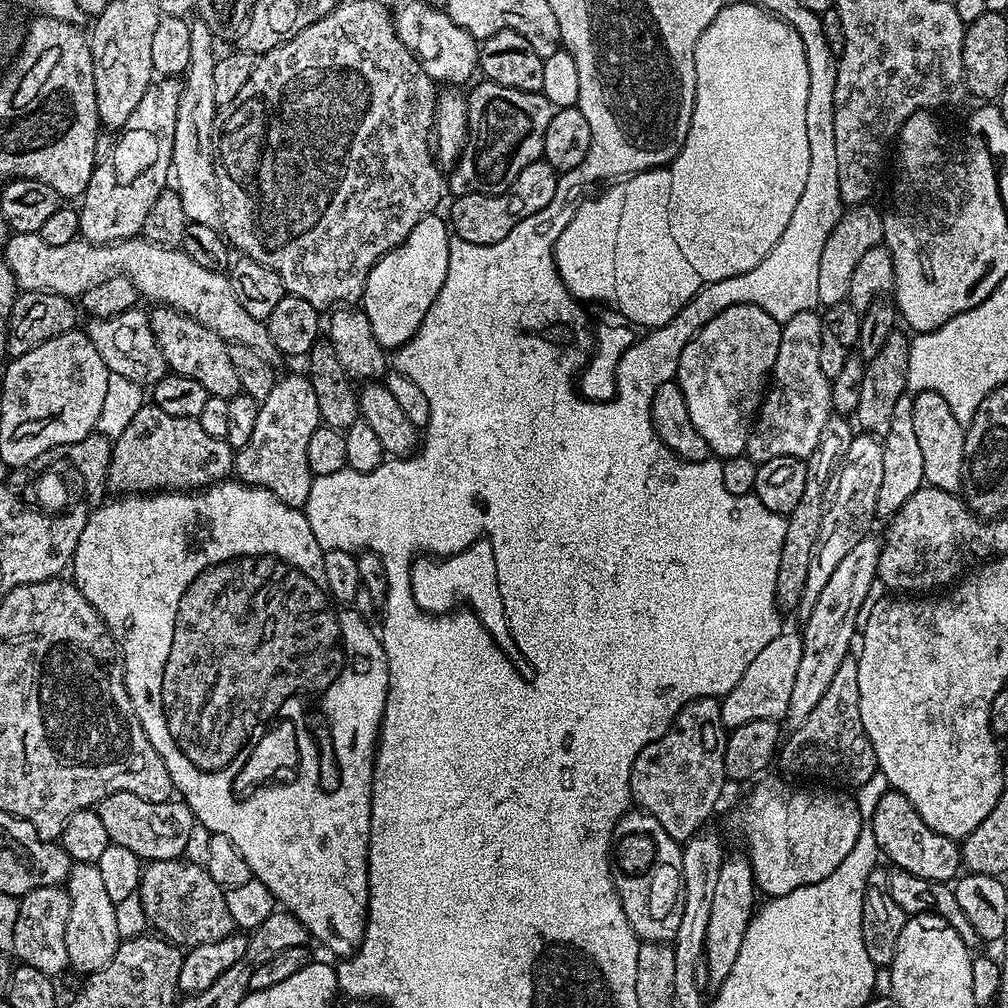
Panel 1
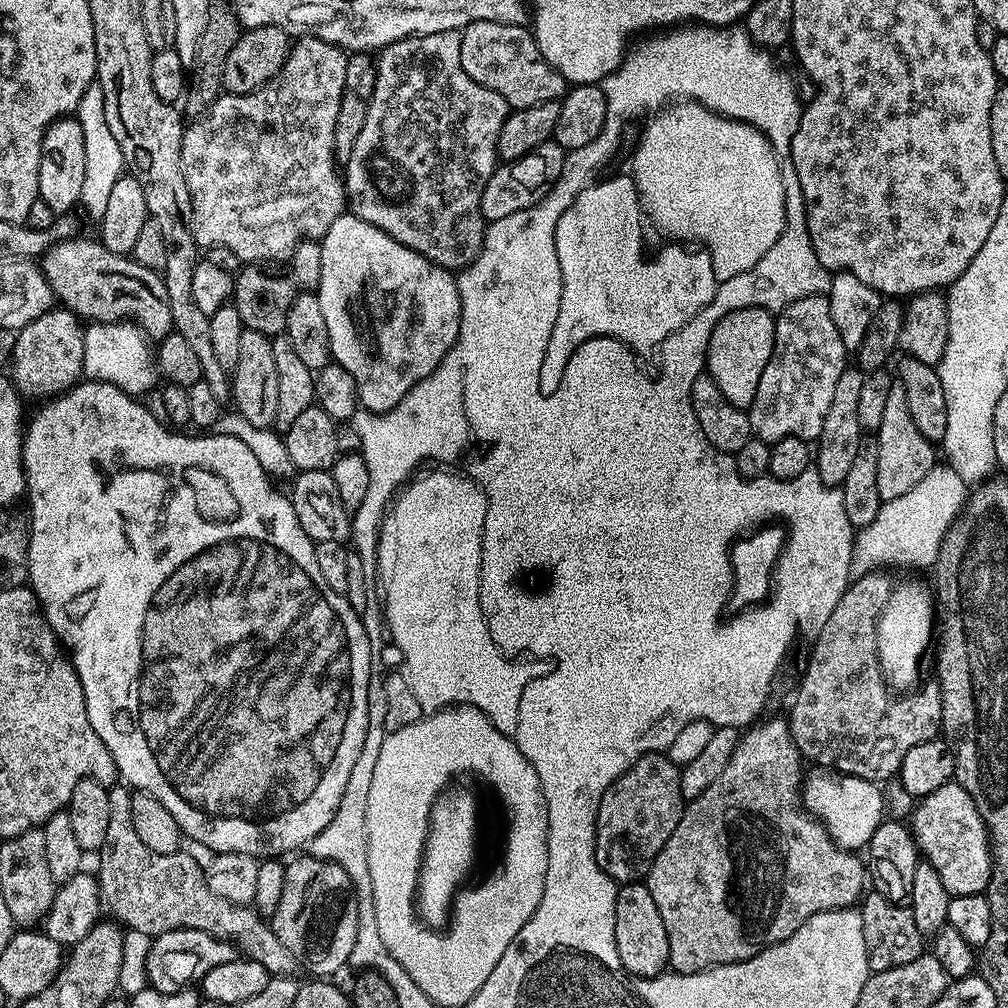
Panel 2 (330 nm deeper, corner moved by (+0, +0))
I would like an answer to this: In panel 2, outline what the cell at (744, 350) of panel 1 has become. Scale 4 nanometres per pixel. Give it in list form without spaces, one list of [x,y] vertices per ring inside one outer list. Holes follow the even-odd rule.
[[[766,308],[734,310],[714,326],[708,343],[706,372],[729,402],[745,410],[751,408],[758,378],[762,378],[762,370],[766,370],[766,362],[772,356],[775,337],[776,316]]]

